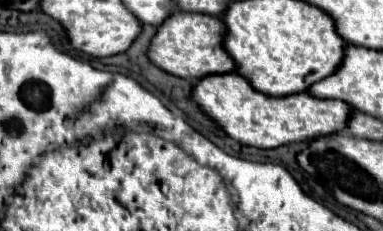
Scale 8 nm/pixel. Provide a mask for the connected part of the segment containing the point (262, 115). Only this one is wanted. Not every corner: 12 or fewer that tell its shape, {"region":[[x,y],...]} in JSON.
{"region":[[237,72],[205,76],[193,100],[255,148],[347,128],[353,106],[255,90]]}

